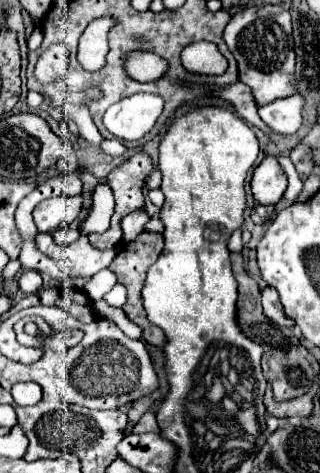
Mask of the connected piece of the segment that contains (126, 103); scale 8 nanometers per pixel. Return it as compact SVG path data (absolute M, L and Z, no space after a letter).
M136 93L114 103L103 116L106 129L120 139L136 141L142 139L156 123L164 107L164 101L158 95Z

